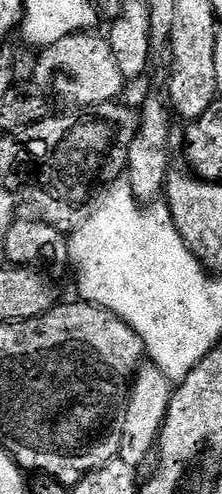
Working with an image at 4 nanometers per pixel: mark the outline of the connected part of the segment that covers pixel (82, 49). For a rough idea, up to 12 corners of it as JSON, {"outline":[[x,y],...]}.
{"outline":[[74,32],[42,49],[67,106],[109,104],[125,87],[102,35]]}

